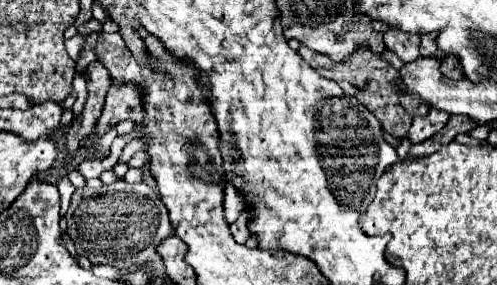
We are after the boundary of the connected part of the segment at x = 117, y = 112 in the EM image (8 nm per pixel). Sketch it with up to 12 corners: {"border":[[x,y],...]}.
{"border":[[135,86],[107,92],[97,134],[123,120],[141,120],[141,94]]}

